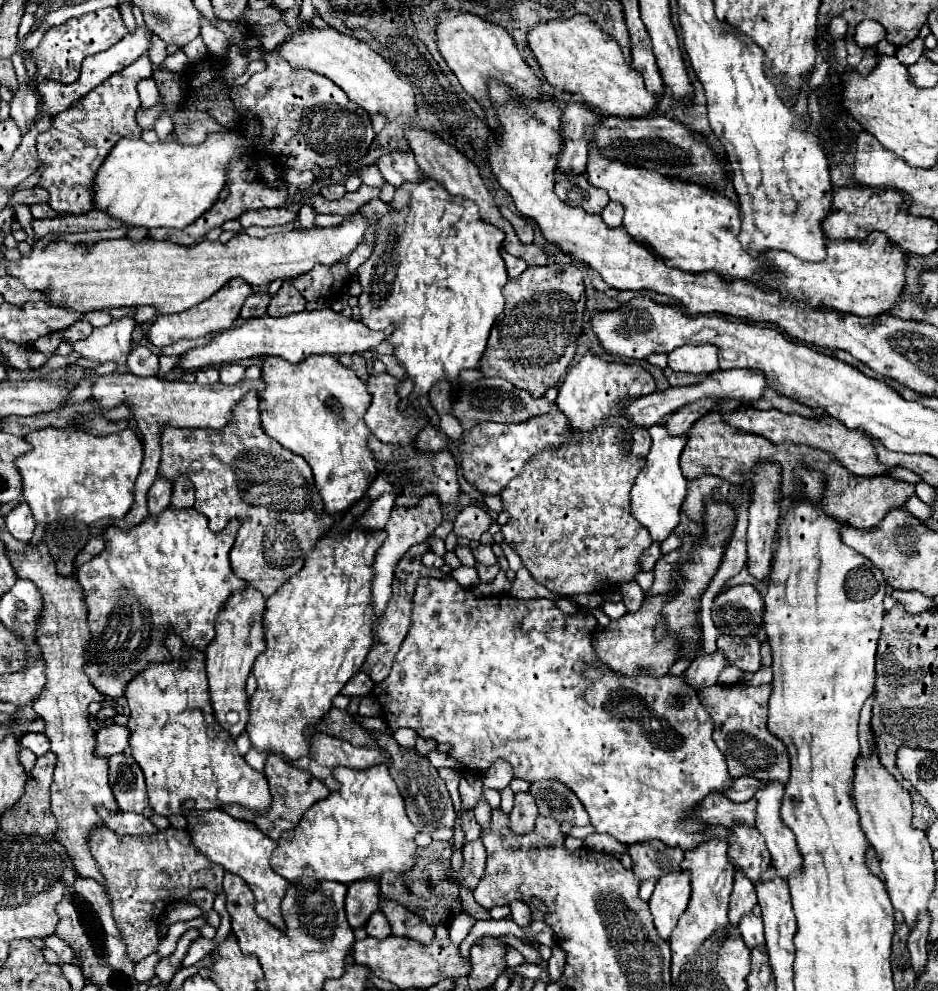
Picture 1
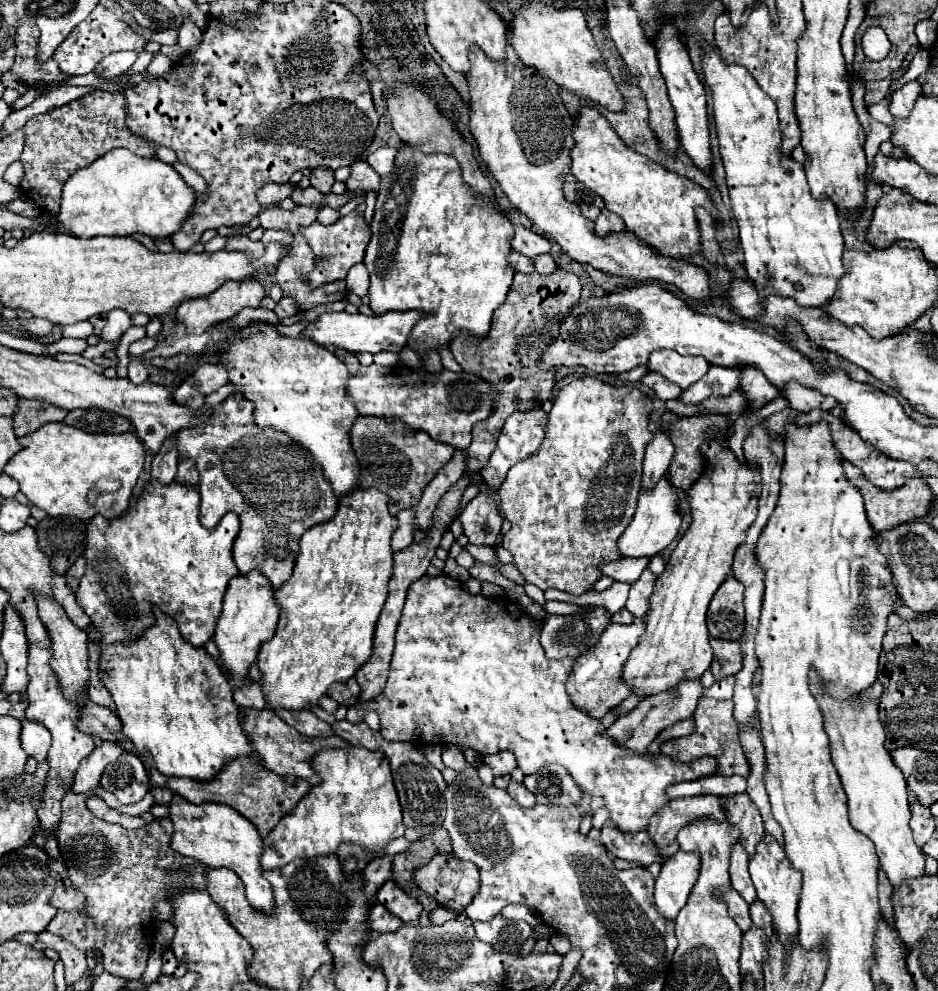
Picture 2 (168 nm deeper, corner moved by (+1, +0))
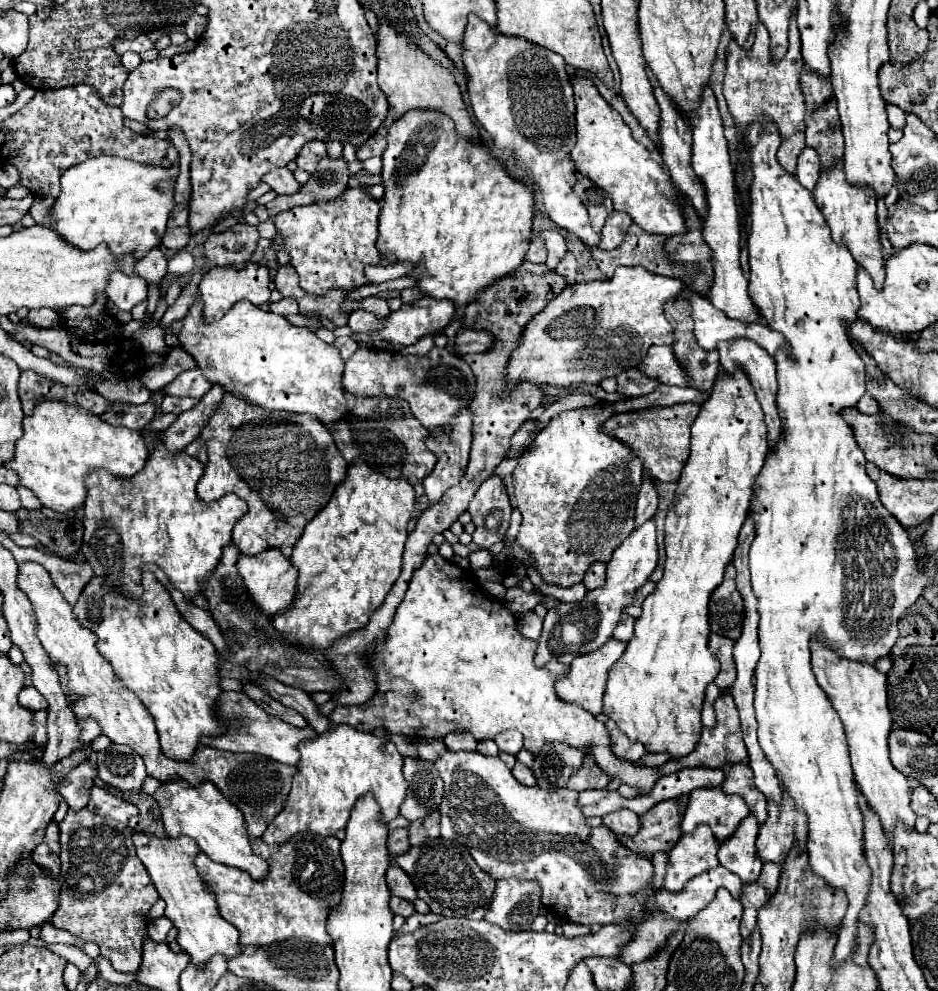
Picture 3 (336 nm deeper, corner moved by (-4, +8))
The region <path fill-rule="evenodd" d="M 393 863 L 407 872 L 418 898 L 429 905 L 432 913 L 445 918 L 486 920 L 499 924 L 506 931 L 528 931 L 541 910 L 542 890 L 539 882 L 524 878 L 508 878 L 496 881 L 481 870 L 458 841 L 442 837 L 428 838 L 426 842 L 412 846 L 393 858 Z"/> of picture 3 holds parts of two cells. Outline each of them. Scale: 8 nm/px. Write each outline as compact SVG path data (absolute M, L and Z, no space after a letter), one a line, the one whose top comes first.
M442 837L428 838L426 842L412 846L393 858L393 863L407 872L418 898L429 905L432 913L445 918L484 920L488 904L494 896L496 880L481 870L469 853L458 841Z
M524 878L496 881L494 896L484 920L499 924L506 931L528 931L541 910L539 882Z

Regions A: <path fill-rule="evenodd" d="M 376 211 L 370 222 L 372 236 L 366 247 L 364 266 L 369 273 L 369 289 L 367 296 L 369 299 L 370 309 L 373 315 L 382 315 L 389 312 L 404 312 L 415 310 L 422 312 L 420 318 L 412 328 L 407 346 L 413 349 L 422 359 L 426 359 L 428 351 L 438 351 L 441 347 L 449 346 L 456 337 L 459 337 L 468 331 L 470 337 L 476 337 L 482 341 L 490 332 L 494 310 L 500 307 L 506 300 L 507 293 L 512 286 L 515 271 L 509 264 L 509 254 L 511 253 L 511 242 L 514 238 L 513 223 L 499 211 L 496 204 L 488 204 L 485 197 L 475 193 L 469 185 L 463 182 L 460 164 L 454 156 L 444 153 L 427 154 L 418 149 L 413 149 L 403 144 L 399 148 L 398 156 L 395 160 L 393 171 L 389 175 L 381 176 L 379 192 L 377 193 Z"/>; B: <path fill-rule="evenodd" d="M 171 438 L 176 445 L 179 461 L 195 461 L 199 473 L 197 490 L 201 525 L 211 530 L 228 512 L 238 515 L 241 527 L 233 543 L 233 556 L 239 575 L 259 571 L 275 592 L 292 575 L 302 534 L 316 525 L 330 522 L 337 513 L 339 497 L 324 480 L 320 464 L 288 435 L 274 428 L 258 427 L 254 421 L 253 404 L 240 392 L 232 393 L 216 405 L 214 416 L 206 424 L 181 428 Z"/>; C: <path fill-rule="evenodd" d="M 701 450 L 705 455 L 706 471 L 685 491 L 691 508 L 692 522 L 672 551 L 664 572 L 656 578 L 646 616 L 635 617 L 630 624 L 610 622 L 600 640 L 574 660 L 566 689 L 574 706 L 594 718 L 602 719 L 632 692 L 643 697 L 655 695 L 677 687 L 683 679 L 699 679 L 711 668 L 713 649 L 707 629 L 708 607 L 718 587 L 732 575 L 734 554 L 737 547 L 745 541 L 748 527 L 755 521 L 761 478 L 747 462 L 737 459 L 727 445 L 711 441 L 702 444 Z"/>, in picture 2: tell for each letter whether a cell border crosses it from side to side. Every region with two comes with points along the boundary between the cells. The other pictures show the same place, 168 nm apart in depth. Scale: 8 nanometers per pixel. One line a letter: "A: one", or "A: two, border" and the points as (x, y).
A: one
B: one
C: two, border (645, 616), (645, 630), (630, 651), (622, 667), (622, 677), (633, 691)

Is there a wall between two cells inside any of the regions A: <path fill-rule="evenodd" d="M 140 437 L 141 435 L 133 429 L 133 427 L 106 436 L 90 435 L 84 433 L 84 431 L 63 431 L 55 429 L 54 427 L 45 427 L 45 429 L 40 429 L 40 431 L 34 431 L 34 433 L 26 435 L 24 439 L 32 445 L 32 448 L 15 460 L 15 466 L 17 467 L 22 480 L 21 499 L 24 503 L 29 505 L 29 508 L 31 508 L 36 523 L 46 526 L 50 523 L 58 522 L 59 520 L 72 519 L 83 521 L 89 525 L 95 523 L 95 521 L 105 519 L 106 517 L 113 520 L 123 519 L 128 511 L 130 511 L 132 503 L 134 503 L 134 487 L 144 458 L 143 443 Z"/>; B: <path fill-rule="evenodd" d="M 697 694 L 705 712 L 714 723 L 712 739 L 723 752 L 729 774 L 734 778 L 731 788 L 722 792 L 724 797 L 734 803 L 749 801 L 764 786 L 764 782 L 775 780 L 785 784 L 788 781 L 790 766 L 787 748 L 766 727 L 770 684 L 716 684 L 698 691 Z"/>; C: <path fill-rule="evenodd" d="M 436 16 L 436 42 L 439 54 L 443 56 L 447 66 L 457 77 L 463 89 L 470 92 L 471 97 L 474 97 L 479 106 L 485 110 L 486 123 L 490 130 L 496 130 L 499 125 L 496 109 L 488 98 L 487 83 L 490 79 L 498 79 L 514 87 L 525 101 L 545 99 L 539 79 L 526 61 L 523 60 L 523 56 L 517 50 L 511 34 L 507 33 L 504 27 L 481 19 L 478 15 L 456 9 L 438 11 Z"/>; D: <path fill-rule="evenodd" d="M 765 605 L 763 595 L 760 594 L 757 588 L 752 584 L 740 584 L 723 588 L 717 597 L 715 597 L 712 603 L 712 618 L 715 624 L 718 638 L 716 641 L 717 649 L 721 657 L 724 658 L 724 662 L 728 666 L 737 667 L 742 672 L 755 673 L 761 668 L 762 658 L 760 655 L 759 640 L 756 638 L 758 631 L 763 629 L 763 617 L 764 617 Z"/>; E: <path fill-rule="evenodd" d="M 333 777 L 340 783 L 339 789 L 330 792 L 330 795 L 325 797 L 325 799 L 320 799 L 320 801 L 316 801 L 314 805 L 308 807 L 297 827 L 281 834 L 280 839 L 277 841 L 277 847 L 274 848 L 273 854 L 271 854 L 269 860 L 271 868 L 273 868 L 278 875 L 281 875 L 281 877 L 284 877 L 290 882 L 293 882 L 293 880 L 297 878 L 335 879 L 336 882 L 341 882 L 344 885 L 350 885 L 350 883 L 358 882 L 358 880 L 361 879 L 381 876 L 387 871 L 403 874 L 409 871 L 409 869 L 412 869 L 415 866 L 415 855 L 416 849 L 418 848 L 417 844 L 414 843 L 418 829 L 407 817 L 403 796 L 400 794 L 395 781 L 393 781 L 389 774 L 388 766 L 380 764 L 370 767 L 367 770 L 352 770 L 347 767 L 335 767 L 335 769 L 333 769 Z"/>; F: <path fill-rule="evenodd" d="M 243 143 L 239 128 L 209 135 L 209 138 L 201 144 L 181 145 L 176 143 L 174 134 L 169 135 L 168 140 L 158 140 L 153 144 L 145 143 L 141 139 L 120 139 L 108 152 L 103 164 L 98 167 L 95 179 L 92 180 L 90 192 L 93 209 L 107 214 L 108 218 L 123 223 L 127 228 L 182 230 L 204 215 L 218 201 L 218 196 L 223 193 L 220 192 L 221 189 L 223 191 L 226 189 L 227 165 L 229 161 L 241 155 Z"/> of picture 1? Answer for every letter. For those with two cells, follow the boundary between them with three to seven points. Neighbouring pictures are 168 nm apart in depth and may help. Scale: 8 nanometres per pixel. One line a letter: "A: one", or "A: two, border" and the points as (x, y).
A: one
B: two, border (734, 778), (747, 775), (754, 776), (763, 782)
C: one
D: two, border (718, 636), (721, 634), (737, 635), (740, 637), (755, 636)
E: one
F: one

